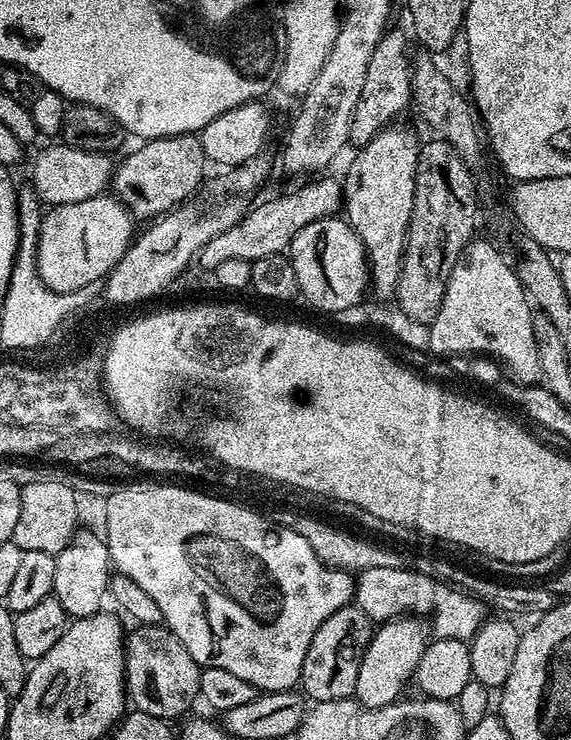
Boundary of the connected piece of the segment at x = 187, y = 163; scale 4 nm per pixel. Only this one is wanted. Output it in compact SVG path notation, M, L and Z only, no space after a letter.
M187 132L181 136L163 136L157 140L145 140L124 161L115 165L111 191L137 221L151 221L188 202L201 191L205 183L204 151L199 135Z

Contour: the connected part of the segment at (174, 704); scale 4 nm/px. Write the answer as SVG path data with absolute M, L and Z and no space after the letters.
M141 624L133 627L131 631L127 633L124 642L124 685L126 687L127 699L130 701L131 707L137 712L145 712L146 714L150 714L159 720L176 722L176 719L178 719L179 716L182 715L192 703L197 703L200 695L200 669L200 665L194 662L194 658L190 658L190 650L186 650L186 646L182 646L180 639L177 638L166 626L158 624Z

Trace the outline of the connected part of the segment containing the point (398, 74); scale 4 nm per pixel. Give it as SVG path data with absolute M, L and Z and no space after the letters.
M385 31L378 42L374 55L370 58L370 66L366 70L366 83L362 86L362 94L358 97L358 106L354 106L354 114L350 118L348 144L359 150L370 142L389 124L399 121L400 115L409 110L412 101L410 51L408 40L400 32Z

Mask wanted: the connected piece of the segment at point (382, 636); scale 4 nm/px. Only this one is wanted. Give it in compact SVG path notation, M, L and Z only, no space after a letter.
M406 615L381 623L373 631L372 640L364 651L358 670L355 699L368 708L384 708L396 703L400 692L413 679L418 658L430 639L429 629L423 619Z

